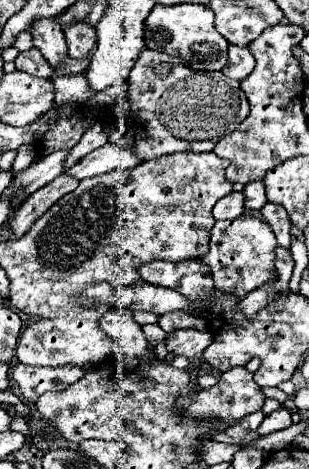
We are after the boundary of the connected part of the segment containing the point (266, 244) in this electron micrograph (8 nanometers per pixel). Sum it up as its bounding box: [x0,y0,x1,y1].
[201,215,277,297]

